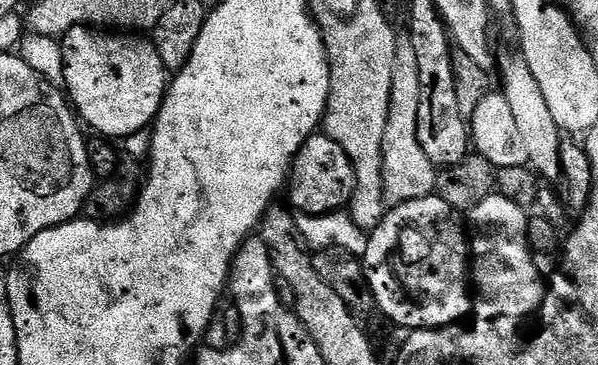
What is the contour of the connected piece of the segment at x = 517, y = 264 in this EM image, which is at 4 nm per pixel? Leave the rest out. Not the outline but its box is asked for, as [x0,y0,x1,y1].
[470,194,546,320]

